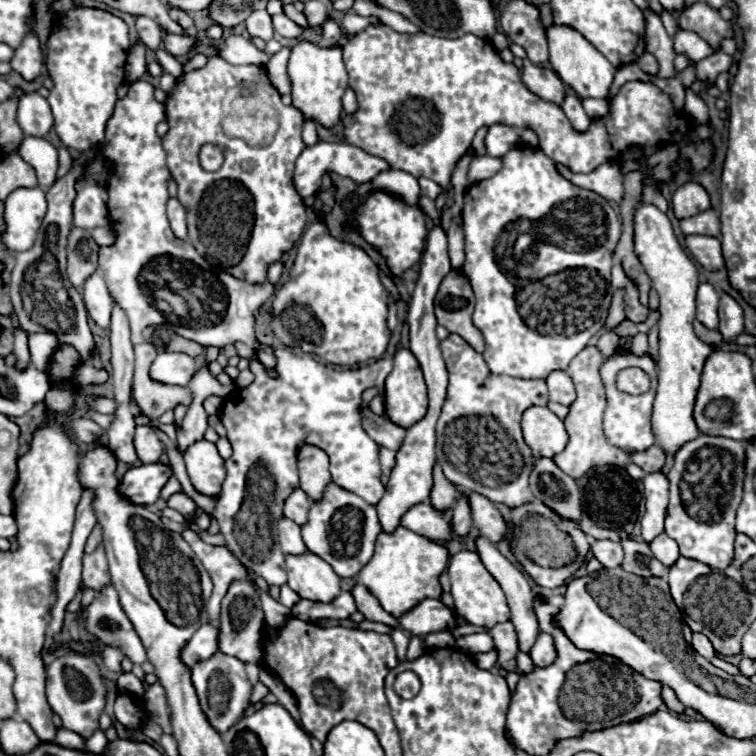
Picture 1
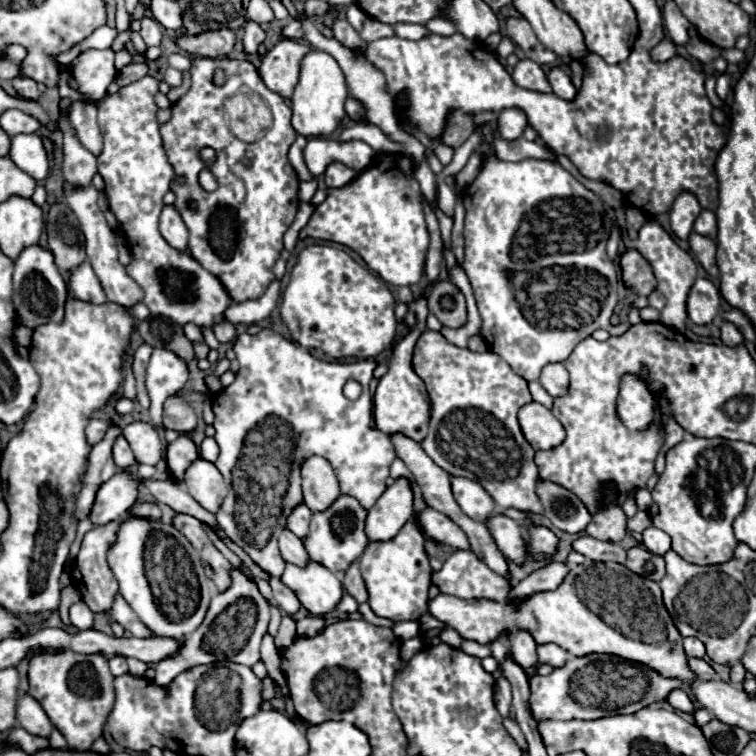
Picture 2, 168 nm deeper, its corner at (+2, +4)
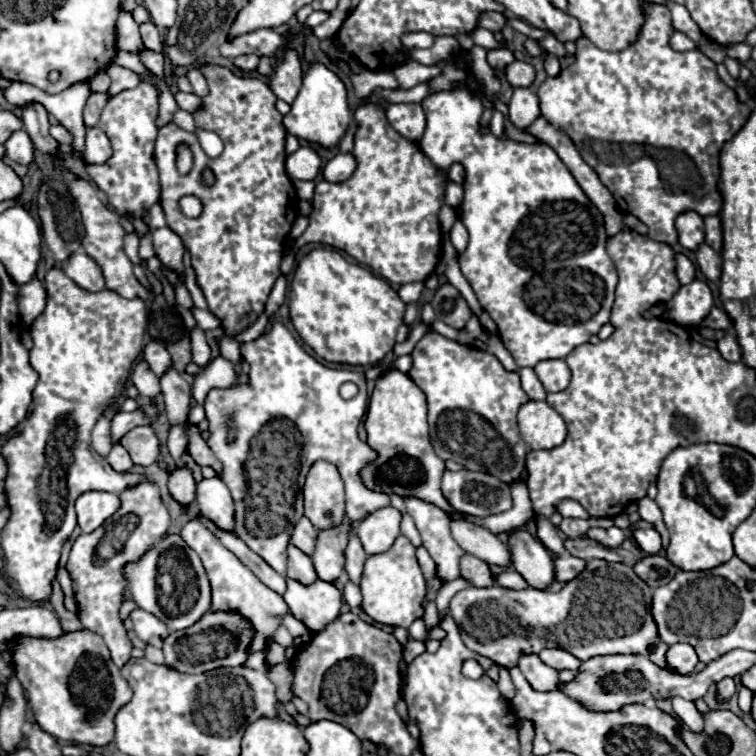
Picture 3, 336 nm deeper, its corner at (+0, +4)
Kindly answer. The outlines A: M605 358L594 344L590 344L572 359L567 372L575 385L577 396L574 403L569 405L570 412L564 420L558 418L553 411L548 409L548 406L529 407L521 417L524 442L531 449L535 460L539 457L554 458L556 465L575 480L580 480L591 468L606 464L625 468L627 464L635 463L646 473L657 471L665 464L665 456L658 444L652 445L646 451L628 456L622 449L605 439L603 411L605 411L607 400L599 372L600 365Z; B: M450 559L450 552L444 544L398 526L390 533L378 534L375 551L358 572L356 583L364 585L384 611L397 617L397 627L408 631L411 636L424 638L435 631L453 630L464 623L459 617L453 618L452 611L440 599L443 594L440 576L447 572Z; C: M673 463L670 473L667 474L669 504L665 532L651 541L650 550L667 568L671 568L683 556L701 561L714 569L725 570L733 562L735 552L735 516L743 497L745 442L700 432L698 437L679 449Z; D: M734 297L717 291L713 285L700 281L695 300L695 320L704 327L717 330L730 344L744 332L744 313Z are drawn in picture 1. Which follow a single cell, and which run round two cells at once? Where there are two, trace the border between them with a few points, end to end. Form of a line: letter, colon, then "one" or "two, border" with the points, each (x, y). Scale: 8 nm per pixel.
A: two, border (564, 420), (563, 425), (568, 435), (568, 440), (561, 451), (552, 457)
B: two, border (440, 600), (430, 597), (423, 598), (397, 618)
C: two, border (664, 532), (675, 542), (681, 555)
D: two, border (719, 292), (717, 311), (717, 329)

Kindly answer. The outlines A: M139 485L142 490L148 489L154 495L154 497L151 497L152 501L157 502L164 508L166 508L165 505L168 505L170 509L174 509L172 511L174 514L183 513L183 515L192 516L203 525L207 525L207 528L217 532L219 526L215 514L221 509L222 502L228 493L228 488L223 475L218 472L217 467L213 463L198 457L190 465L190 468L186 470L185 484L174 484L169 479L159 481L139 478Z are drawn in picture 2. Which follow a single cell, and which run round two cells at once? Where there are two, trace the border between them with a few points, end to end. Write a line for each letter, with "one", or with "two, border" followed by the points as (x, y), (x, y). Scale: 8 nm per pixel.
A: two, border (185, 484), (187, 492), (199, 504), (208, 511), (215, 513)

